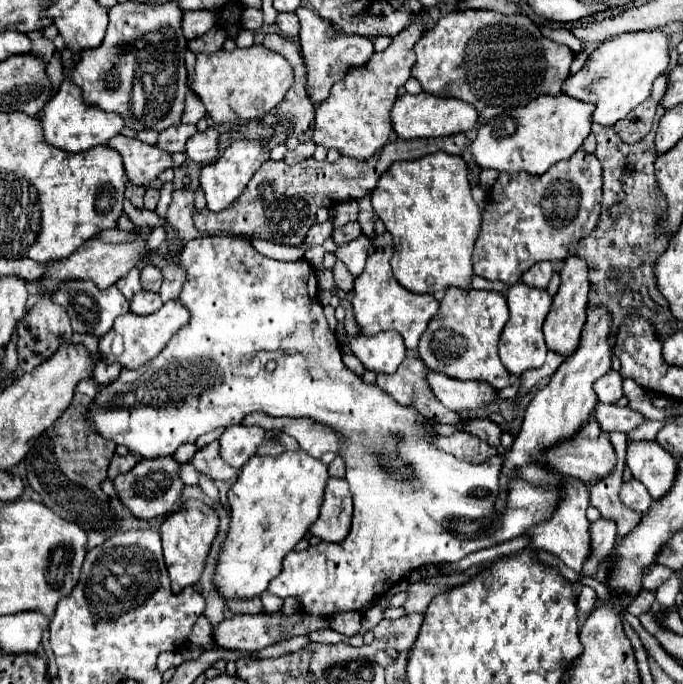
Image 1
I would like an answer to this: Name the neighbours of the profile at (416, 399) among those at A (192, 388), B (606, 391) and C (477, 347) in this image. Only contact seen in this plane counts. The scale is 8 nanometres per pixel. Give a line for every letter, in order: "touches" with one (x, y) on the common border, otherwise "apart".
A: touches (404, 404)
B: apart
C: touches (424, 362)

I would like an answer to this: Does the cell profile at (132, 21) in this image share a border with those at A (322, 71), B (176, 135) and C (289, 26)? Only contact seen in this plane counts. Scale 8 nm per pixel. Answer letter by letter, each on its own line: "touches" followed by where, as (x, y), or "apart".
A: apart
B: touches (169, 126)
C: apart

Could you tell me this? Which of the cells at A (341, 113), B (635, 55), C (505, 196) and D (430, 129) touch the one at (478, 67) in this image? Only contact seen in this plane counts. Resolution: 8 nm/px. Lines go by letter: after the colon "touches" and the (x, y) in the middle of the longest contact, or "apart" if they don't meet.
A: touches (415, 53)
B: touches (562, 83)
C: apart
D: touches (455, 98)

